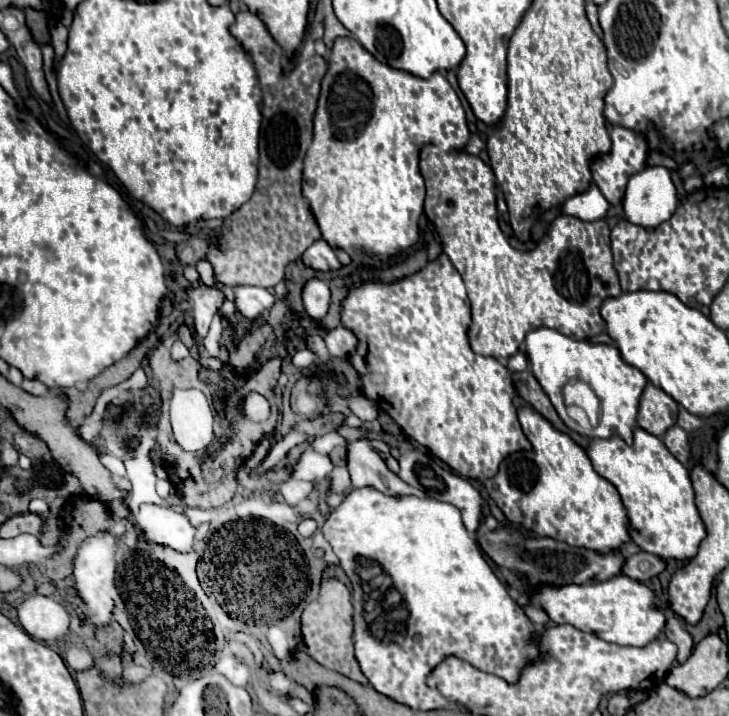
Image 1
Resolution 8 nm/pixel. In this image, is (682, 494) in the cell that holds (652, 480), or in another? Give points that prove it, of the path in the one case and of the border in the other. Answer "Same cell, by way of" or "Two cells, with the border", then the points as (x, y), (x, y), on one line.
Same cell, by way of (667, 494)

